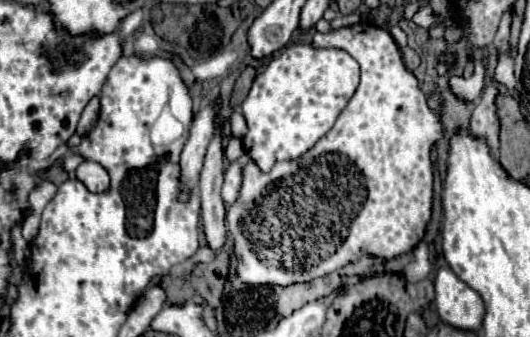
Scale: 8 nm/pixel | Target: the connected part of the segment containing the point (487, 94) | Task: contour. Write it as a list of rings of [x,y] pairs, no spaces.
[[[486,85],[482,91],[482,99],[476,105],[470,119],[470,131],[474,135],[486,137],[494,155],[498,155],[500,145],[500,119],[496,111],[496,95],[498,95],[496,85]]]

